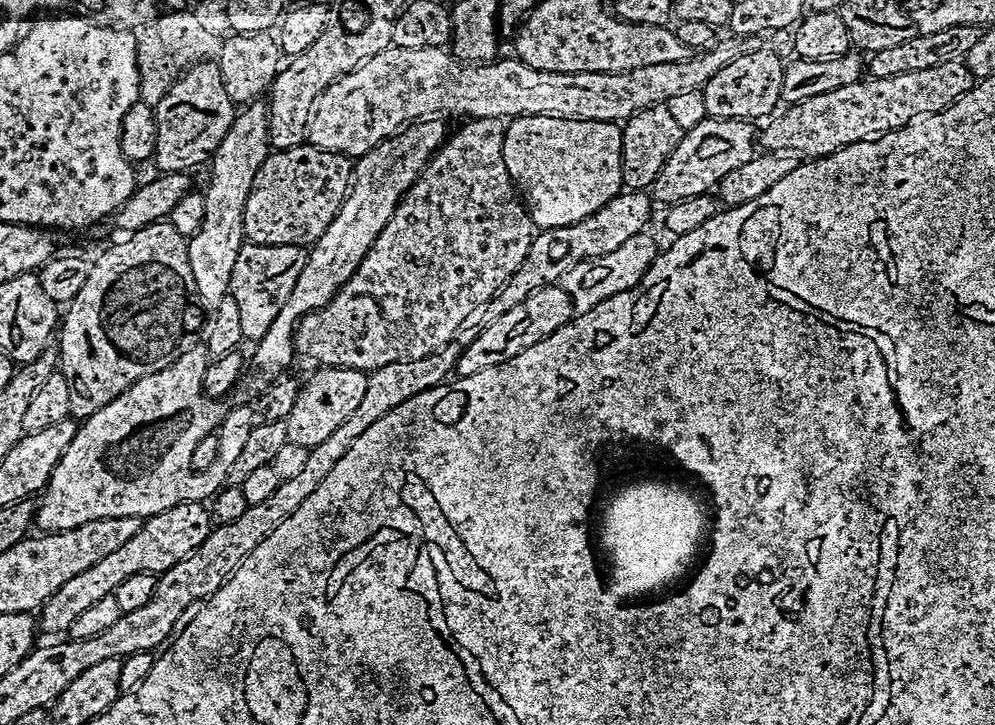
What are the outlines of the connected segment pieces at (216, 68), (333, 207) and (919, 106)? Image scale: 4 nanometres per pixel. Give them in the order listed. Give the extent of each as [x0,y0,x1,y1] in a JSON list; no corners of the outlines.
[[156,59,237,172],[243,142,354,246],[758,59,973,158]]

